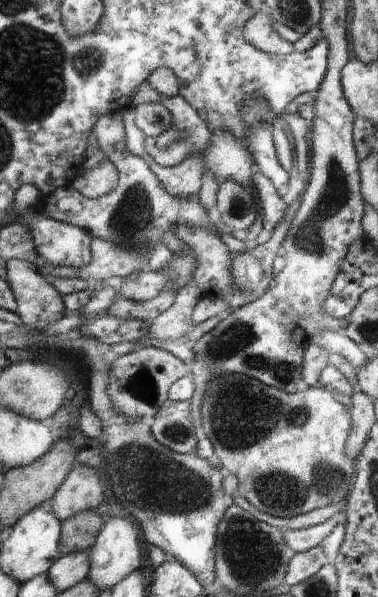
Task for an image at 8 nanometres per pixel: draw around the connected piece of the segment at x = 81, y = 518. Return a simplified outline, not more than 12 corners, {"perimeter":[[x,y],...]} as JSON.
{"perimeter":[[97,511],[63,521],[61,555],[88,551],[103,523]]}

